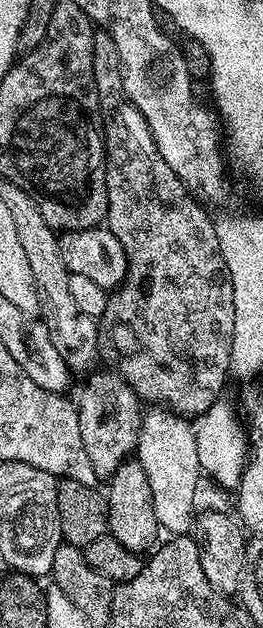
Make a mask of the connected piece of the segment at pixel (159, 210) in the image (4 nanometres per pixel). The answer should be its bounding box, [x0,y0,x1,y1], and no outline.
[92,30,236,417]

